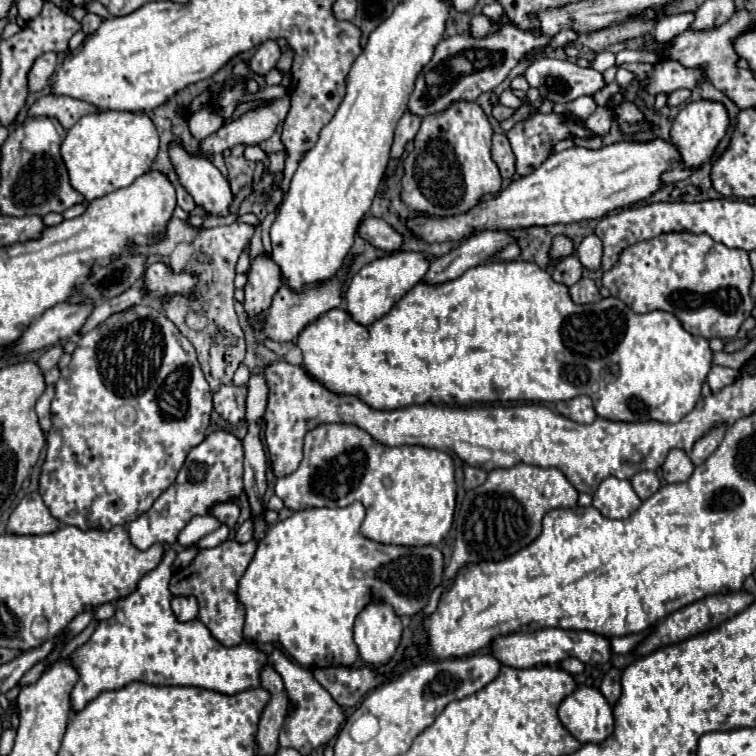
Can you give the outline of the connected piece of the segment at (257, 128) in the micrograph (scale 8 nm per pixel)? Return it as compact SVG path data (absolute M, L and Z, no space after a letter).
M288 98L272 100L268 106L256 108L244 114L242 118L222 126L212 136L204 138L198 144L198 150L204 152L204 156L212 156L222 154L224 150L234 148L236 144L260 144L274 134L276 126L286 118L288 110L290 110Z

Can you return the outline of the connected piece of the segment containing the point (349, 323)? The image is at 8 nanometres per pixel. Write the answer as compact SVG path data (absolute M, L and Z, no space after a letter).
M522 260L480 264L464 272L460 278L444 282L440 286L428 286L424 282L418 282L400 302L394 304L394 308L386 316L382 316L370 326L360 326L354 320L350 320L350 314L346 310L334 308L302 330L302 334L298 336L298 348L304 354L304 368L308 370L308 374L312 374L316 380L320 380L324 386L328 386L336 394L360 396L362 402L366 402L368 406L376 410L398 410L400 406L412 406L412 402L440 402L440 406L470 406L476 402L494 402L494 400L562 402L562 400L572 400L580 394L586 394L594 400L594 410L598 416L608 420L622 420L622 422L644 422L644 420L678 422L684 414L688 414L696 406L702 384L712 368L712 358L714 358L714 352L708 340L688 334L674 314L668 314L662 310L636 314L620 298L612 298L612 296L596 304L574 304L564 284L554 282L552 276L546 270L542 270L538 264L522 262Z

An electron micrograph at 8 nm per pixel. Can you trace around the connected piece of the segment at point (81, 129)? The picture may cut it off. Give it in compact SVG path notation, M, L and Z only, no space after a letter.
M94 112L80 118L62 142L62 160L70 174L70 184L88 202L118 188L130 186L146 174L158 154L158 132L146 114L134 112Z

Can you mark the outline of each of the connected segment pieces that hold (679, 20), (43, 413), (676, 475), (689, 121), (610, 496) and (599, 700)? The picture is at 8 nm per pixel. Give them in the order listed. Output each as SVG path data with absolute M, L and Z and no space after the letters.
M694 12L674 14L674 16L664 18L664 20L660 20L660 22L656 24L654 36L656 36L658 42L668 42L668 40L672 40L676 34L688 30L692 22L694 22Z
M46 386L44 394L36 402L36 414L40 420L40 428L44 432L50 430L50 402L52 402L52 398L54 398L54 386Z
M672 450L662 466L662 476L666 482L686 482L692 476L694 464L684 450Z
M696 100L696 102L688 102L676 116L676 120L672 124L670 140L678 146L678 150L682 154L682 162L686 166L702 166L704 162L708 162L712 158L714 150L718 148L720 140L728 134L728 130L730 130L728 108L722 102Z
M614 476L604 478L594 492L594 508L598 508L600 514L604 514L606 518L628 518L638 510L640 504L642 502L632 490L630 482Z
M578 686L574 694L564 698L558 718L580 744L600 744L614 730L612 706L596 688L588 686Z

